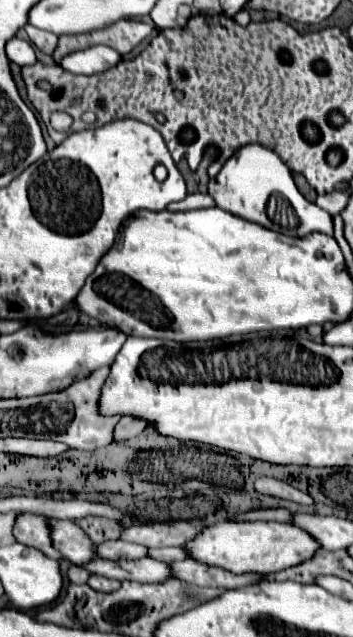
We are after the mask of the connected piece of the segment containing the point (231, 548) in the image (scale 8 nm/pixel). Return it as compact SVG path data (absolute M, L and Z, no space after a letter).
M221 521L211 527L207 527L197 539L189 541L187 551L193 559L217 565L223 569L229 569L231 573L275 573L283 571L287 567L295 567L319 549L319 541L313 539L307 531L303 531L297 525L291 523L263 523L263 521L249 521L249 523L233 523L233 521Z

